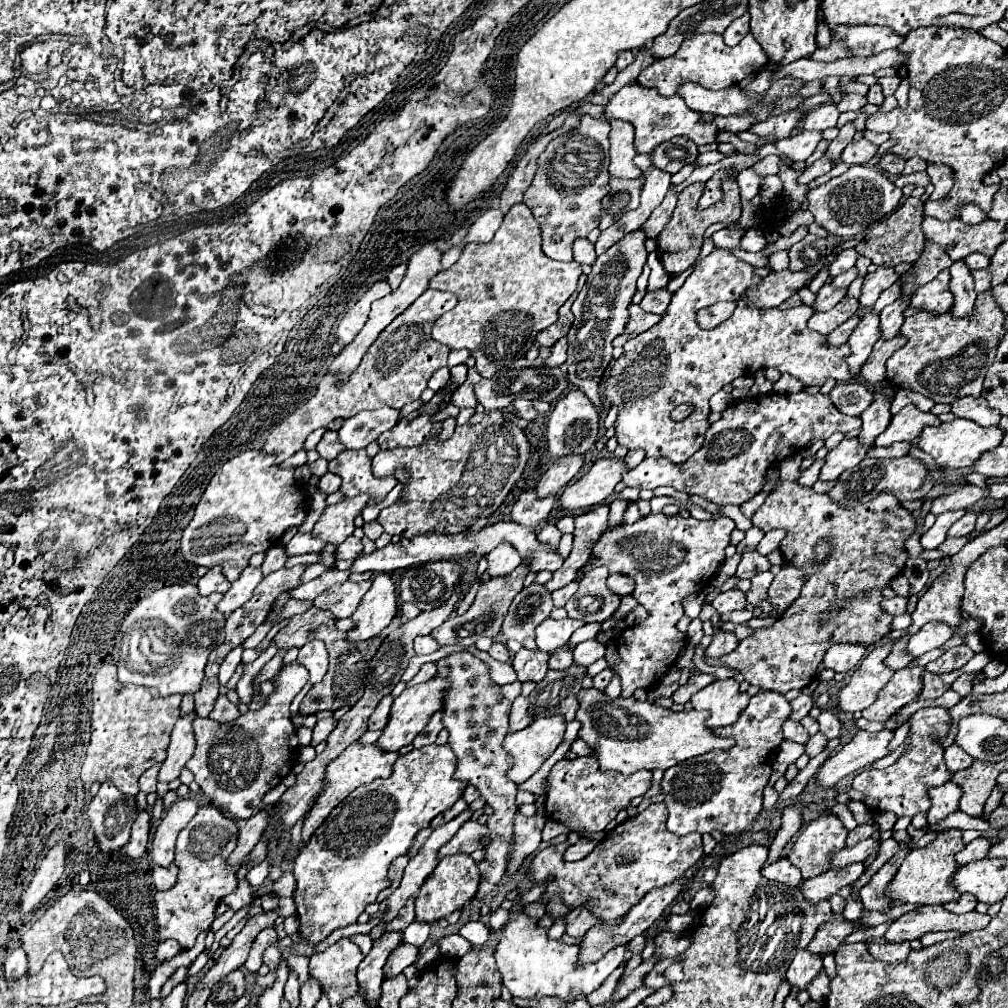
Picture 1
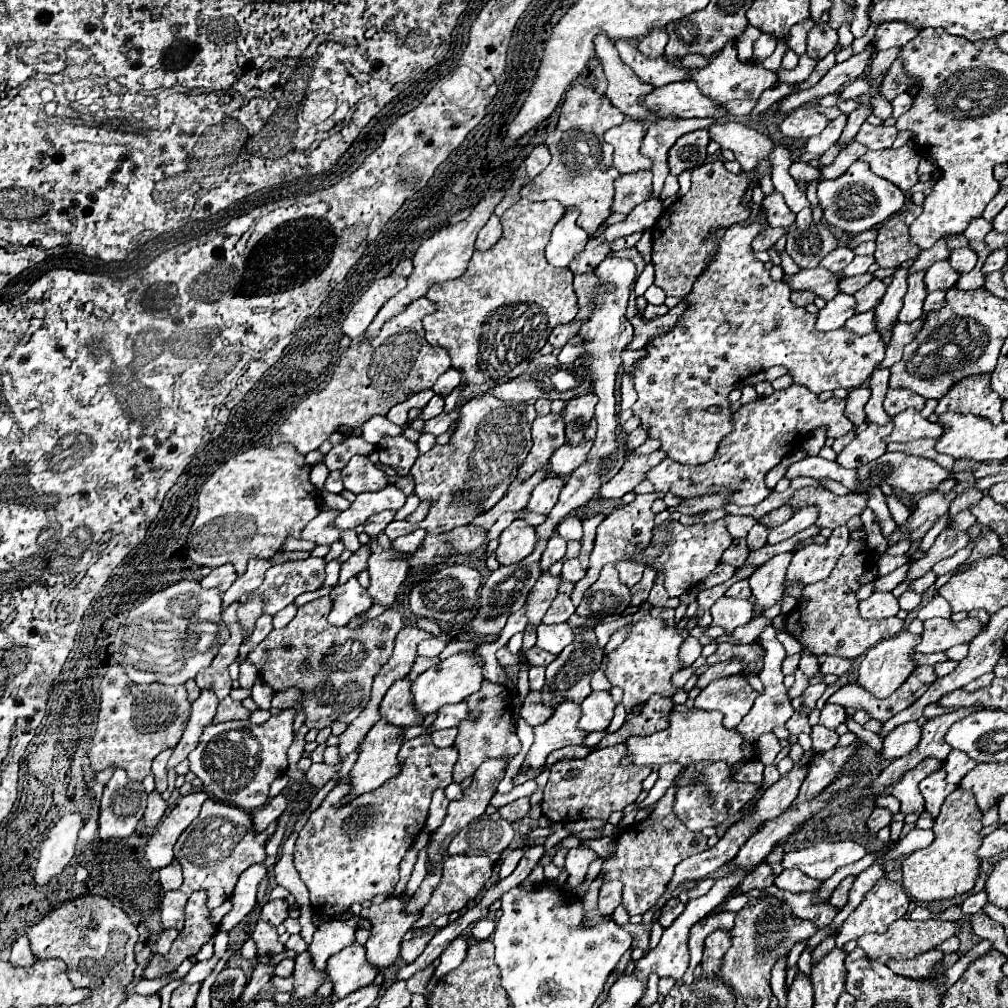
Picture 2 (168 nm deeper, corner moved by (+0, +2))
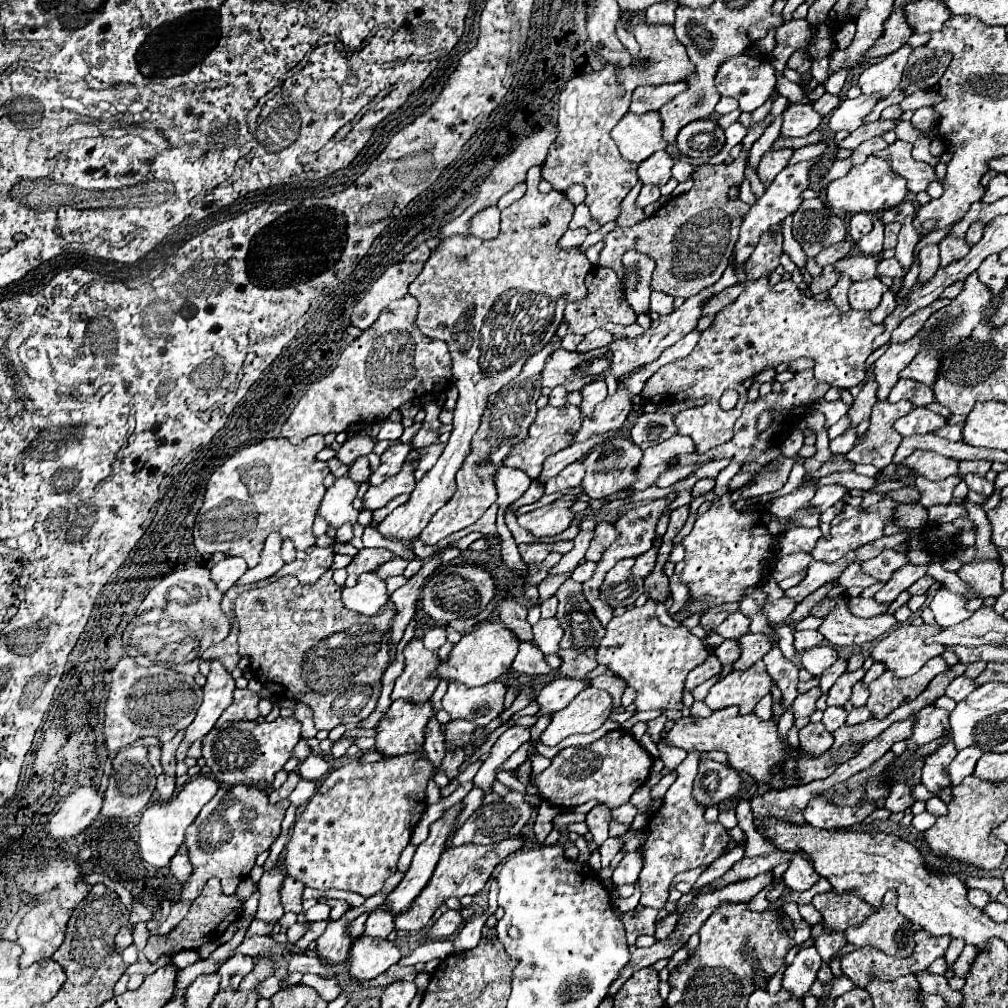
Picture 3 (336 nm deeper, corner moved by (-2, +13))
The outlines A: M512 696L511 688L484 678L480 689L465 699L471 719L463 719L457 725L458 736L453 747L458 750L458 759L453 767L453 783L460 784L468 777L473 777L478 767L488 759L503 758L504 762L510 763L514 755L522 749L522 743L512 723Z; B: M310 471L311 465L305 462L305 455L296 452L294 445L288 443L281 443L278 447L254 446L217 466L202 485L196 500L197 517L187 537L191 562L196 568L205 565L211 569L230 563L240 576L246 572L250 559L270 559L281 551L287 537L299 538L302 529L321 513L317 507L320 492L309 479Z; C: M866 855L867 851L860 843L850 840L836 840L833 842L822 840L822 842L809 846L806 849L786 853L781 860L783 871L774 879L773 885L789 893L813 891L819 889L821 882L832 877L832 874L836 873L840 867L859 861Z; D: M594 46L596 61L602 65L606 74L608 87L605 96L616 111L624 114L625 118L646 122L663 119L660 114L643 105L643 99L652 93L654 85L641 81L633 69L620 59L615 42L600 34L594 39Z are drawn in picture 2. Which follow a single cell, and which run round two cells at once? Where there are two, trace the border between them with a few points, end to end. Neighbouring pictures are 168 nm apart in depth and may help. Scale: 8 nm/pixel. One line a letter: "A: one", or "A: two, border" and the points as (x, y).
A: one
B: one
C: two, border (783, 869), (796, 867), (801, 872), (821, 881)
D: one

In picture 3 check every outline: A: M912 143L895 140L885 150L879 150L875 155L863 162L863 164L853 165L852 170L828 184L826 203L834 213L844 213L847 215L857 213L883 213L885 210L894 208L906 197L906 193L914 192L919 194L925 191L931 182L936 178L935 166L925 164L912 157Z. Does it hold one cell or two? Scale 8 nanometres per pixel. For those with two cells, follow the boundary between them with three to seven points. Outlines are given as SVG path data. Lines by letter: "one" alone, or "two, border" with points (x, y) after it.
A: two, border (874, 155), (884, 157), (890, 163), (891, 168), (906, 182), (908, 190)

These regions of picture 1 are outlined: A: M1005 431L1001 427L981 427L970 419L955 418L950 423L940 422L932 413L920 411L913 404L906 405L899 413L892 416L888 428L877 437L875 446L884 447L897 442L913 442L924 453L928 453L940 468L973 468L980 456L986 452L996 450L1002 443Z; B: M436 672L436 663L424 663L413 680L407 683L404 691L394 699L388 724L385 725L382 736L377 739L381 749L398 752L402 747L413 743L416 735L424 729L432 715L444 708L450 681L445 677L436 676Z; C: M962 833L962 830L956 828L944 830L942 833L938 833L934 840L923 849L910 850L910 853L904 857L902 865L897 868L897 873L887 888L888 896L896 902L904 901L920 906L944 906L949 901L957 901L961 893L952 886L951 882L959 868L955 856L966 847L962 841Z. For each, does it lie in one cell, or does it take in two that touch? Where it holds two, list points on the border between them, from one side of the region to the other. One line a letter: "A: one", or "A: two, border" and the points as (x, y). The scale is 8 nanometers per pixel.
A: two, border (941, 422), (937, 425), (927, 425), (916, 438), (916, 442)
B: two, border (435, 676), (421, 683), (407, 686)
C: one

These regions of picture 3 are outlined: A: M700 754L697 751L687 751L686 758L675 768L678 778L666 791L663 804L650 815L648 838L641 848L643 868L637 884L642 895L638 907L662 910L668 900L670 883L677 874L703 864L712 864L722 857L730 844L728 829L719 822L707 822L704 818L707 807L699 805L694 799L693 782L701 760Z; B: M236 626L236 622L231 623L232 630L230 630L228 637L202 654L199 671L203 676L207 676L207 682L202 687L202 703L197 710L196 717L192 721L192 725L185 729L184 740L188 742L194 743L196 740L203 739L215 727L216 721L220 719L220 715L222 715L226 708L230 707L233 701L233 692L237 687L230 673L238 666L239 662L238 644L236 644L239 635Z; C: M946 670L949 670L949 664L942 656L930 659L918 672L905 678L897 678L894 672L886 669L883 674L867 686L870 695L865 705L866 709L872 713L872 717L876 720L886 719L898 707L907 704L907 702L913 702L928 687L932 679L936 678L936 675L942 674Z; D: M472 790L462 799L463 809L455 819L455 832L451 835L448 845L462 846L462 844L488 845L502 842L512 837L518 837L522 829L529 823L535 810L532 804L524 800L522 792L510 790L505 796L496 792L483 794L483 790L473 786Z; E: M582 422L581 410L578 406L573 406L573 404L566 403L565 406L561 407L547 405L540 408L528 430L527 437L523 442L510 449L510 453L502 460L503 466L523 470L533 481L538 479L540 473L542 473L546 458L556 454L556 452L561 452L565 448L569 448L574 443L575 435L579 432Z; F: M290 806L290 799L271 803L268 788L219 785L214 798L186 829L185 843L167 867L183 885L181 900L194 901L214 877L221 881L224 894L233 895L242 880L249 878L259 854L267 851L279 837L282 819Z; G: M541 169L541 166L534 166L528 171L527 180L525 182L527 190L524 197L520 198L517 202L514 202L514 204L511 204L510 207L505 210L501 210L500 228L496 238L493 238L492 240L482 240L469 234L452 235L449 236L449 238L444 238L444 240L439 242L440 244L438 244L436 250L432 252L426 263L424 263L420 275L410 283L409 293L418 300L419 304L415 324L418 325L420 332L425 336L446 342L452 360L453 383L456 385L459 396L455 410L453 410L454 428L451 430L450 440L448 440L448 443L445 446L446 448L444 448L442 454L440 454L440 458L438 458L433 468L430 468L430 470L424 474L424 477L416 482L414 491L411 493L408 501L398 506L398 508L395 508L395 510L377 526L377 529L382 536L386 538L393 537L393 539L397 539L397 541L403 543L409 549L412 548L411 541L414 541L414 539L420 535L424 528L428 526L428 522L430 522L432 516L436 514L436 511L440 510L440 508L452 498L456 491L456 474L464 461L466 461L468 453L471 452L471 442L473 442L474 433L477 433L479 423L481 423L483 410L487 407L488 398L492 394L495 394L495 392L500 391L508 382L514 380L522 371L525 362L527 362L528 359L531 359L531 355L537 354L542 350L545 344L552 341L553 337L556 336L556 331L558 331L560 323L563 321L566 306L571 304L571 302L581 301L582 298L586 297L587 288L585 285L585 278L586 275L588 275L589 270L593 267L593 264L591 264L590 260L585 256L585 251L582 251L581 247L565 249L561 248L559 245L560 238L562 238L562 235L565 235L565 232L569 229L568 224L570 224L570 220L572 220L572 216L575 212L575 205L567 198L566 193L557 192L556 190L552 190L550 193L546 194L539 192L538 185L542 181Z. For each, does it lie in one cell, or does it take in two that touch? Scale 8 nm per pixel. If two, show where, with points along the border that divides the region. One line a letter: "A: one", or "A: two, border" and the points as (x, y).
A: one
B: two, border (230, 672), (218, 660), (214, 660), (209, 665), (207, 675)
C: one
D: two, border (485, 795), (481, 799), (479, 806), (456, 828)
E: one
F: two, border (185, 843), (192, 872), (183, 884)
G: one

